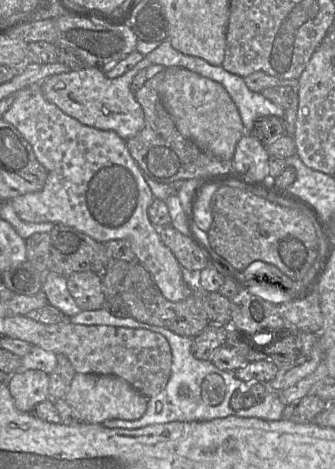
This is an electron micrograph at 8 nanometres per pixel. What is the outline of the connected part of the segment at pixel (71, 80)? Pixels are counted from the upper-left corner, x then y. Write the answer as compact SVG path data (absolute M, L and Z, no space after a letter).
M144 56L132 69L117 78L107 78L104 70L84 66L67 73L47 78L40 86L45 98L63 113L81 124L103 131L114 131L120 138L128 140L136 136L145 125L144 112L136 101L130 85L137 73L152 63Z

